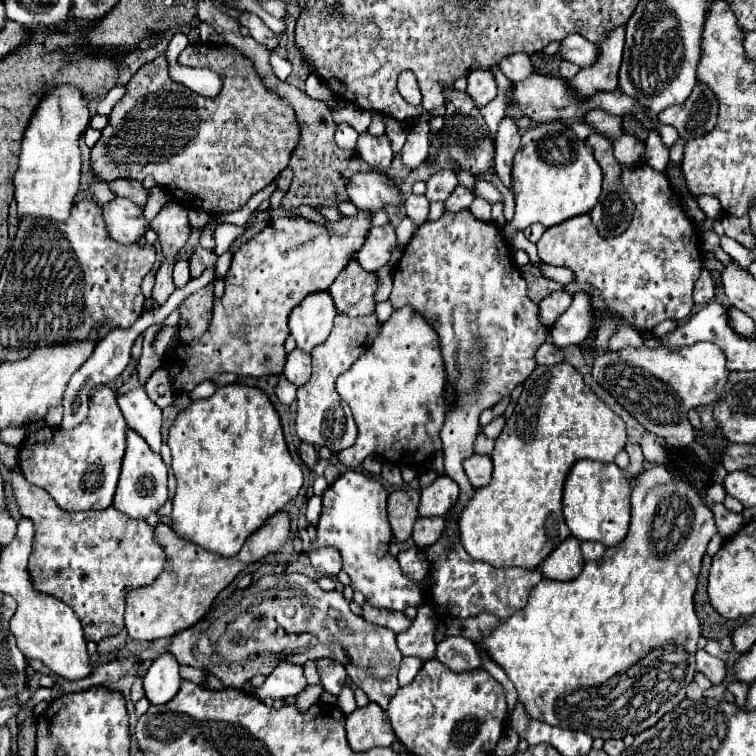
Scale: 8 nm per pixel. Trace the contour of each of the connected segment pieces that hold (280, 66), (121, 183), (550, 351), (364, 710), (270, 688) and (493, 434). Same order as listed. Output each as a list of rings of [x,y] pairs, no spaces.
[[[272,53],[272,71],[276,73],[276,77],[280,77],[282,81],[290,75],[290,71],[292,71],[292,65],[286,61],[286,59],[282,59],[282,57],[278,57],[276,53]]]
[[[118,179],[118,181],[112,181],[108,183],[108,187],[116,193],[116,195],[122,195],[122,197],[128,197],[130,201],[134,201],[136,205],[144,205],[146,203],[146,189],[142,187],[142,183],[138,181],[132,181],[132,179]]]
[[[544,343],[536,351],[536,363],[538,365],[554,365],[554,363],[560,363],[560,361],[562,361],[562,351],[552,343]]]
[[[368,703],[346,715],[346,735],[352,751],[358,753],[372,747],[392,747],[396,743],[390,717],[376,703]]]
[[[282,661],[264,681],[264,685],[260,685],[254,693],[260,699],[288,699],[288,697],[296,697],[302,689],[306,687],[306,679],[302,675],[302,667]]]
[[[498,417],[498,419],[494,419],[490,425],[482,427],[482,433],[484,433],[488,439],[496,439],[496,437],[500,435],[502,427],[504,427],[504,419],[502,419],[502,417]]]

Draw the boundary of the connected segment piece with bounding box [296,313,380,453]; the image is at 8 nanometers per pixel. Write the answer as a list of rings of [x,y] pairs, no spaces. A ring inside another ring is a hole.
[[[338,315],[334,319],[334,329],[330,337],[312,351],[312,377],[306,385],[298,389],[298,409],[296,409],[296,435],[316,447],[328,447],[332,451],[342,451],[350,447],[356,439],[356,425],[352,419],[352,411],[344,401],[340,401],[340,395],[336,393],[336,377],[340,377],[344,371],[348,371],[362,353],[368,351],[368,345],[378,337],[380,323],[376,315],[364,315],[364,317],[346,317]]]

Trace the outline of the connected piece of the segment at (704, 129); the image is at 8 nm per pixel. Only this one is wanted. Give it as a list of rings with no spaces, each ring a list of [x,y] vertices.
[[[696,83],[684,105],[668,107],[658,113],[658,121],[678,129],[686,141],[708,133],[716,125],[716,97],[704,83]]]

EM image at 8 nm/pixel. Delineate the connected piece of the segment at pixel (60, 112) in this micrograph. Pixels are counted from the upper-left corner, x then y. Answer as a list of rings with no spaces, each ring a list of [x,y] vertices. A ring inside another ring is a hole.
[[[56,87],[48,89],[48,95],[36,109],[32,123],[26,129],[22,151],[20,151],[20,167],[14,175],[16,185],[16,205],[18,219],[34,217],[34,219],[52,219],[66,221],[72,211],[74,197],[80,189],[80,133],[88,125],[88,105],[82,101],[82,93],[72,87]]]

